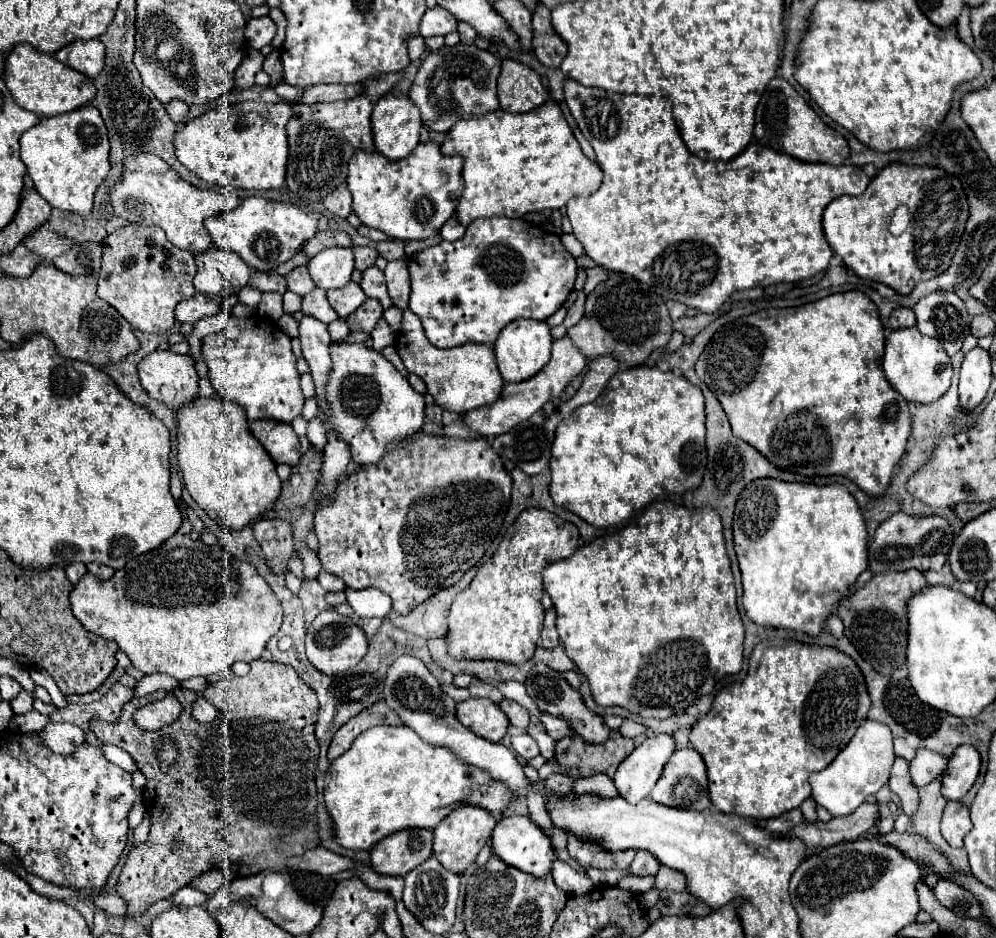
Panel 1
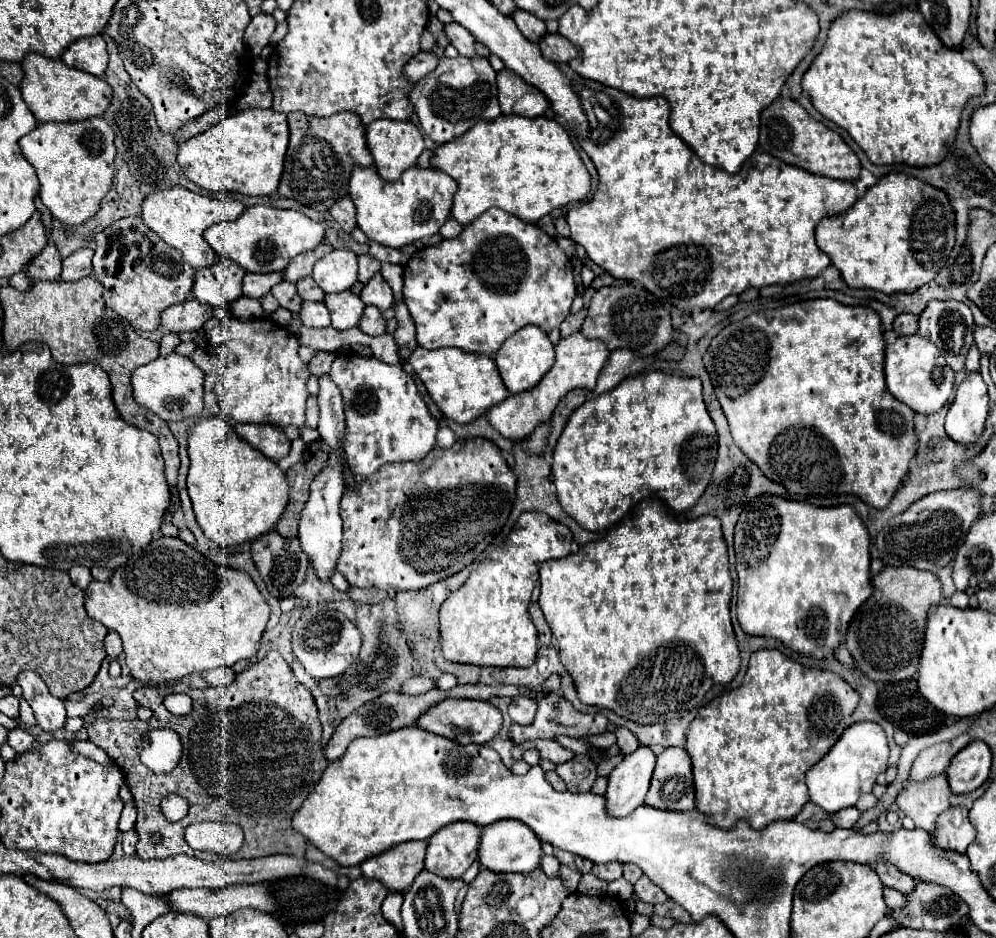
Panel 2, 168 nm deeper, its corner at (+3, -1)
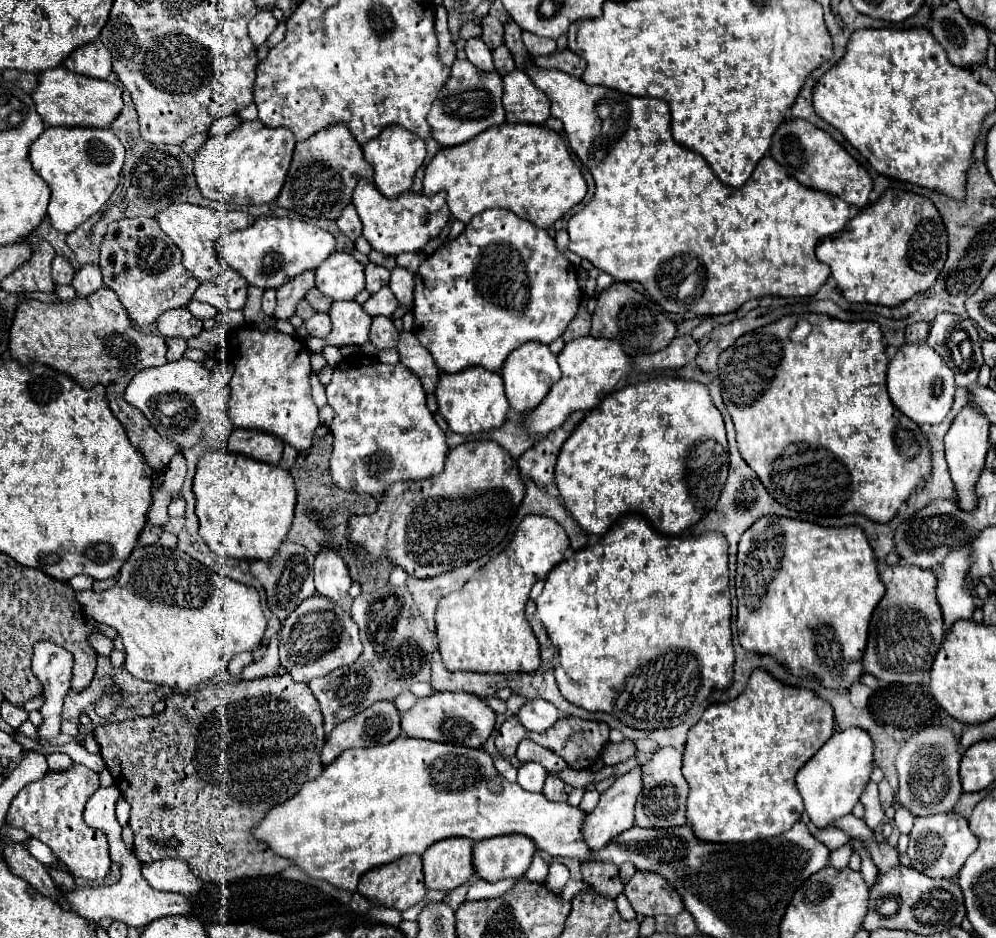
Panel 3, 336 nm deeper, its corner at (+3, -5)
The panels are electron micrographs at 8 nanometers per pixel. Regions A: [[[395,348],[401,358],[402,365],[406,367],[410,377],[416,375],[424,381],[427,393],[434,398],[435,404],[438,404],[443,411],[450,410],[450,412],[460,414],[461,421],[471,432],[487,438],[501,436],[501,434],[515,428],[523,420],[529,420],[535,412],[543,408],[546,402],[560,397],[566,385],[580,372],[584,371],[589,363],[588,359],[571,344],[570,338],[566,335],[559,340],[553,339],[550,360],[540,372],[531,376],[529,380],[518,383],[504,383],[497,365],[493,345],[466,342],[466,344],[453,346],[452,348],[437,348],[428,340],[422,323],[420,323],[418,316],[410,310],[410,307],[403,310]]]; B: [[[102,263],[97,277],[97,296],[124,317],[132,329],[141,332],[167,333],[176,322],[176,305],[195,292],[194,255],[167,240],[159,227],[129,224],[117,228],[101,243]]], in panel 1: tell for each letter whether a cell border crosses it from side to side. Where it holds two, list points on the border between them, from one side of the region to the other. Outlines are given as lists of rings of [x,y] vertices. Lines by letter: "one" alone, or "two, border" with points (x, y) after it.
A: two, border (505, 383), (501, 387), (499, 395), (491, 403), (461, 415)
B: one

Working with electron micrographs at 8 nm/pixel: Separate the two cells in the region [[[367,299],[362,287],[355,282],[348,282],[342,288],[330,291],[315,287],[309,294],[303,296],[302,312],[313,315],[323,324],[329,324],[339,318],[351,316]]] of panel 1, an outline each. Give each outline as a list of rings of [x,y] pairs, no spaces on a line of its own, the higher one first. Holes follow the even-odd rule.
[[[348,282],[342,288],[327,291],[327,300],[330,306],[337,312],[339,318],[345,319],[351,316],[358,307],[367,299],[362,287],[355,282]]]
[[[318,287],[312,289],[306,296],[303,296],[301,310],[305,314],[315,316],[323,324],[339,320],[337,312],[327,300],[327,291]]]

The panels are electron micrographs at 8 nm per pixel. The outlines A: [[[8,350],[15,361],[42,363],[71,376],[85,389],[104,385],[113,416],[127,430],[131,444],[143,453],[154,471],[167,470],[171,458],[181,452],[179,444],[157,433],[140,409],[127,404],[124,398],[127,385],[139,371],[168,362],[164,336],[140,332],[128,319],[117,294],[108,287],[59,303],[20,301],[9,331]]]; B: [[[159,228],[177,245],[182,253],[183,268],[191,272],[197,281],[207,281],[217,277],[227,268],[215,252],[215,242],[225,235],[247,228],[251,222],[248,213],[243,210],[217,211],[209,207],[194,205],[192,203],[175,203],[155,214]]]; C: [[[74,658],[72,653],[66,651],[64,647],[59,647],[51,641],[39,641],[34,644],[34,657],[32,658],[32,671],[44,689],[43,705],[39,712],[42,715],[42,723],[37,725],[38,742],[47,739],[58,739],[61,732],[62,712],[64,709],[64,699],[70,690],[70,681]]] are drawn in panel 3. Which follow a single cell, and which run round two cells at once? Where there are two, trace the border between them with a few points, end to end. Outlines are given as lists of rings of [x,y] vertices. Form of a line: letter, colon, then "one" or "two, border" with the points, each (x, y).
A: one
B: one
C: one

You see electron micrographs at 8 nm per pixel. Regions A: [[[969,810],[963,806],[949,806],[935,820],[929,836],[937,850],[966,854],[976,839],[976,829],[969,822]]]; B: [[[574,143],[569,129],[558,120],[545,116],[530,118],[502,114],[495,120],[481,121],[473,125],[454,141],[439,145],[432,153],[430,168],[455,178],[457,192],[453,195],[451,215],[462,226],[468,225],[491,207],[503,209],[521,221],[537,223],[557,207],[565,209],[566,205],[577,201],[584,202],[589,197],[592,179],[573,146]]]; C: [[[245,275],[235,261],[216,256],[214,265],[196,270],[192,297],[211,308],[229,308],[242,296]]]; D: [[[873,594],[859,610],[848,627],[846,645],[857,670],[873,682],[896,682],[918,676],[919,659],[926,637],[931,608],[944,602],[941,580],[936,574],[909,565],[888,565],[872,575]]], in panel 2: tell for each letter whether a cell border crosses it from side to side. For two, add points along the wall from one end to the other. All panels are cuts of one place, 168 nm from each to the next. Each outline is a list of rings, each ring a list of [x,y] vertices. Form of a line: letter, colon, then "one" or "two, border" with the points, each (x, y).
A: one
B: one
C: one
D: one

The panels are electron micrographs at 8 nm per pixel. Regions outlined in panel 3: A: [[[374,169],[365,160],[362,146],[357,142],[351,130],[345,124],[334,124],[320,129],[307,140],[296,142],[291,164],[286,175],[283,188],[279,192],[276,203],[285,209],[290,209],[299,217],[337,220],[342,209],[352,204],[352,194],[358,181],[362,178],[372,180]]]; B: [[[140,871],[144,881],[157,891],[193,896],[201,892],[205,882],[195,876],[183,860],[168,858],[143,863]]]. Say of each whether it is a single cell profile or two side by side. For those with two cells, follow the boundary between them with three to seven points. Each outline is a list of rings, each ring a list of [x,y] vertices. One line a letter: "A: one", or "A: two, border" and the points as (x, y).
A: one
B: one

